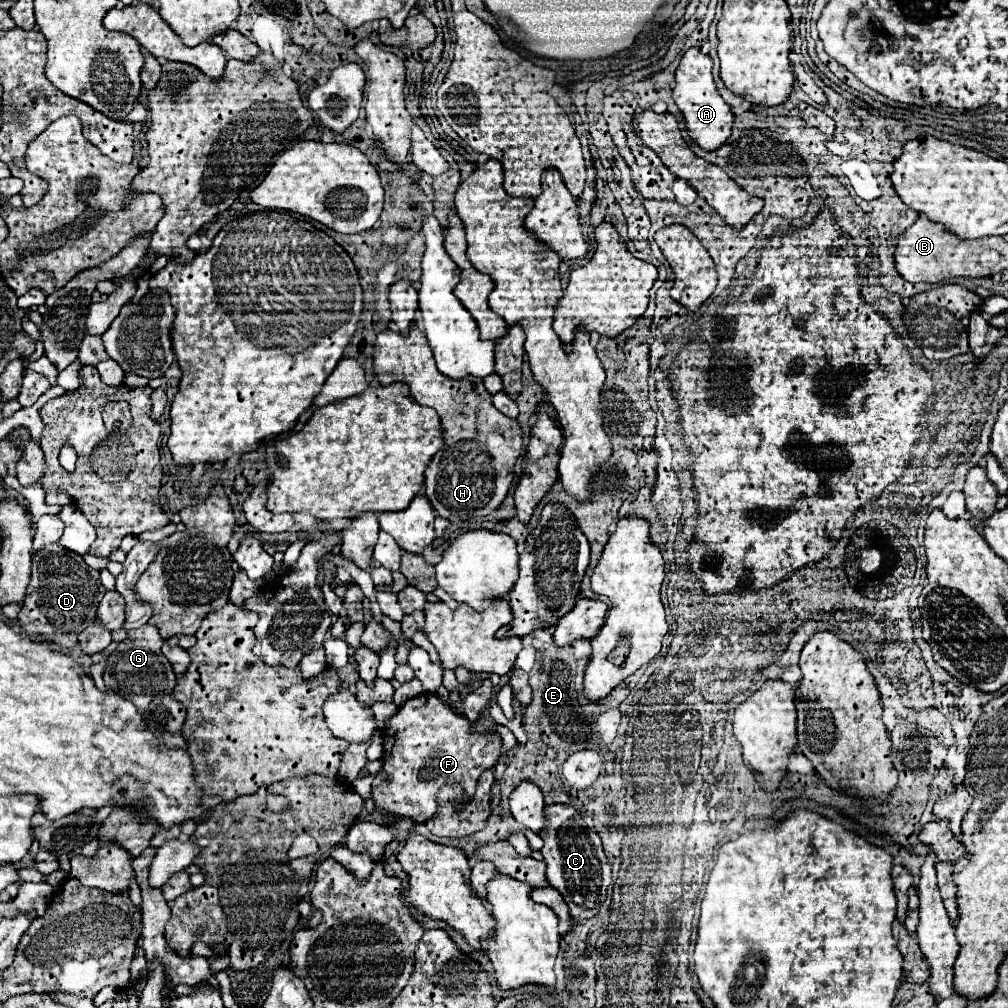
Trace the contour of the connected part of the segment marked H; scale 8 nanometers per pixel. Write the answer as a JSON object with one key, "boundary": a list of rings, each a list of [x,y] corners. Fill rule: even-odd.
{"boundary":[[[417,325],[411,327],[409,337],[393,329],[379,333],[373,357],[381,385],[397,381],[409,385],[413,399],[419,405],[433,407],[445,427],[445,445],[437,451],[425,475],[425,497],[435,513],[453,523],[455,519],[469,521],[499,509],[513,483],[513,467],[523,447],[523,431],[517,419],[509,419],[495,409],[481,379],[455,381],[439,375],[431,347]],[[473,441],[485,447],[473,447]]]}

